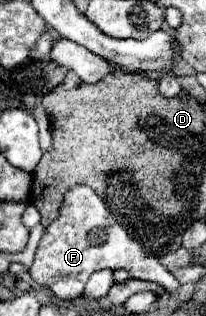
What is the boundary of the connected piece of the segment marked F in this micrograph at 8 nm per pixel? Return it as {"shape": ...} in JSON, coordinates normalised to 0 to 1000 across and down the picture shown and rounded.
{"shape":[[[374,582],[316,608],[286,684],[218,722],[141,867],[170,892],[228,905],[267,937],[306,949],[364,949],[403,930],[432,873],[500,848],[607,851],[636,861],[646,880],[772,892],[830,937],[869,930],[879,918],[879,899],[811,861],[811,848],[791,848],[762,816],[714,810],[684,772],[655,766],[539,684],[490,627],[432,589]]]}

